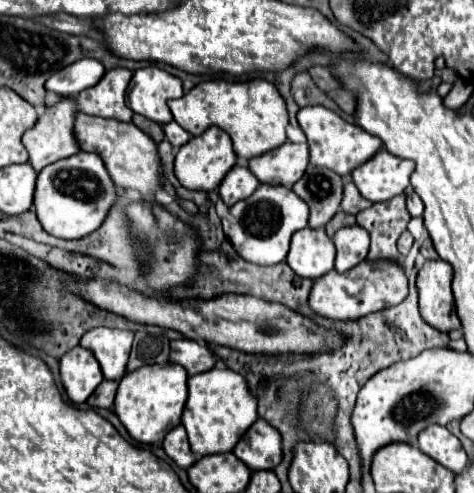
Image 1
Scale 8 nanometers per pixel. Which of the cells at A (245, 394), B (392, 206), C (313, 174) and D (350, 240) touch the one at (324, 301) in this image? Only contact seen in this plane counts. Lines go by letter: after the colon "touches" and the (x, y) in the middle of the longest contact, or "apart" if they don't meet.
A: apart
B: touches (383, 259)
C: apart
D: touches (350, 268)

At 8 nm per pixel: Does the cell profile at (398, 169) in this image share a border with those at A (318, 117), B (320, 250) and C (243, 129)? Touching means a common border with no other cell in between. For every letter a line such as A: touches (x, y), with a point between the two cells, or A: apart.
A: touches (364, 162)
B: apart
C: apart

